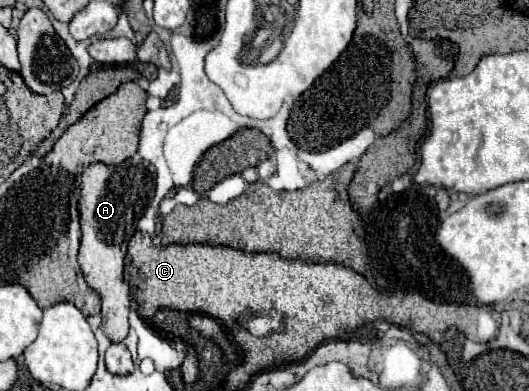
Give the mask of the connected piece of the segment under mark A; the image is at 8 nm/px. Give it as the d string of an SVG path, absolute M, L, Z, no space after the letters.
M139 155L123 161L121 165L105 165L105 163L91 163L85 171L83 171L83 183L81 183L81 196L79 199L79 213L81 231L83 231L83 239L81 239L79 247L79 266L83 271L83 277L87 281L89 287L93 287L101 301L103 301L103 333L111 339L111 341L123 341L129 333L129 305L131 305L131 295L129 295L129 285L124 280L124 259L127 253L127 243L133 237L133 233L137 231L137 221L141 217L141 213L145 211L145 207L149 205L149 201L153 199L155 193L155 169L151 163L145 163Z

